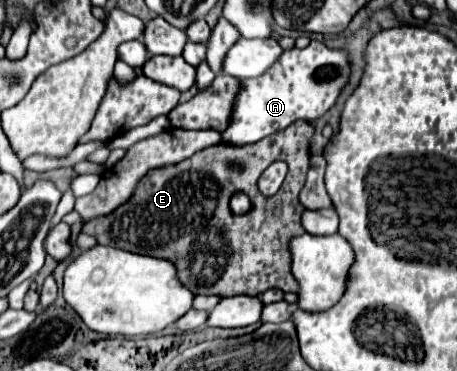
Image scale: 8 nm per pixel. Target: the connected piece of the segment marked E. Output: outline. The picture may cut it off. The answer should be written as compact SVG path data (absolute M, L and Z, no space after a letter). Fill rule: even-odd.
M295 121L289 129L275 133L273 137L265 137L253 145L213 145L207 147L193 157L169 165L163 169L153 169L139 183L133 197L109 213L95 221L83 223L83 233L93 235L101 245L111 245L117 249L125 249L131 253L165 257L175 263L179 279L191 289L195 295L255 295L259 297L263 291L271 287L279 287L285 293L297 291L297 279L291 273L291 249L289 241L297 235L303 235L305 229L301 225L301 215L305 207L299 201L299 193L305 185L307 171L311 167L311 137L315 129L307 121ZM275 161L285 161L289 165L287 179L275 197L263 197L257 189L259 175ZM235 191L245 191L253 203L247 215L233 215L229 211L229 197Z

